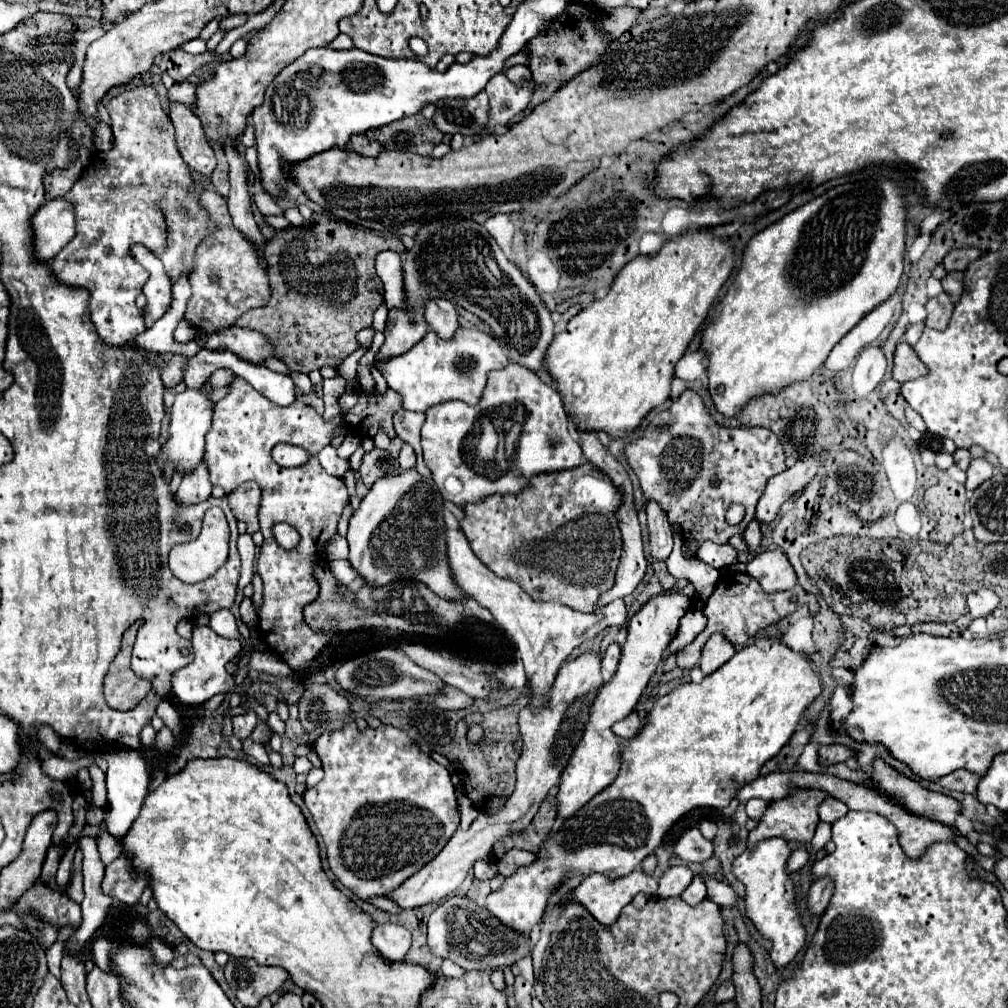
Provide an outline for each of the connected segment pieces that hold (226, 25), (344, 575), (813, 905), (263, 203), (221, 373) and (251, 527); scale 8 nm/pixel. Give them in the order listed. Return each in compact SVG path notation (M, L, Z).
M233 14L233 16L221 18L221 20L219 20L219 28L227 32L227 30L231 30L231 28L235 28L235 26L241 26L245 20L247 20L245 14Z
M337 560L337 562L331 562L329 566L331 566L333 576L345 584L351 584L357 578L357 574L351 570L351 564L347 560Z
M829 878L815 880L809 890L809 910L819 916L827 908L831 896L833 896L833 882Z
M255 180L255 184L253 184L253 200L255 200L255 204L257 204L257 208L259 208L259 212L261 212L263 216L267 216L267 214L283 214L283 208L281 208L279 204L275 204L275 202L269 198L269 194L265 194L265 192L261 190L259 180Z
M221 368L221 370L215 370L211 374L209 382L211 382L213 388L221 388L221 386L229 386L229 382L233 382L233 378L235 378L235 374L231 374L231 370Z
M245 482L239 488L235 488L231 494L227 494L227 502L229 502L233 516L247 524L249 534L259 530L257 510L261 502L261 490L255 482Z

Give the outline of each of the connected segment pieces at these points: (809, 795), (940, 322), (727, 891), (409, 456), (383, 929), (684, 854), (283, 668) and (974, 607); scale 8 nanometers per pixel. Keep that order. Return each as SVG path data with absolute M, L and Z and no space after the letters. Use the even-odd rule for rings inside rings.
M795 790L789 798L785 800L777 800L777 802L771 802L767 812L763 814L763 818L759 820L757 828L749 832L749 842L747 846L749 848L755 848L757 842L761 840L767 840L767 838L773 838L773 836L781 836L785 840L799 840L799 842L809 842L813 838L813 832L817 828L817 810L819 810L819 804L827 798L829 794L823 792L823 790Z
M941 292L937 298L931 298L925 304L925 308L927 308L927 322L925 324L929 328L943 330L949 324L949 320L951 320L951 314L953 314L955 304L953 304L951 296L947 296L945 292Z
M709 874L703 880L705 880L707 890L709 890L709 896L707 898L713 900L715 904L719 904L719 906L733 906L737 902L737 894L735 894L735 890L731 886L727 886L723 882L717 882Z
M403 444L401 454L399 454L399 464L401 464L403 470L409 470L409 468L415 466L415 452L413 452L413 448L409 444Z
M379 924L373 930L373 946L389 962L405 958L411 946L411 932L401 924Z
M691 828L675 844L675 854L687 862L705 862L713 856L713 844L703 838L699 828Z
M253 650L249 664L247 664L247 672L249 670L259 670L259 672L269 672L273 676L293 678L293 670L283 660L279 660L275 654L267 654L267 652L259 652L259 650Z
M977 590L977 592L971 592L967 596L967 612L973 616L973 618L979 618L979 616L989 616L995 608L999 606L999 598L995 592L991 590Z

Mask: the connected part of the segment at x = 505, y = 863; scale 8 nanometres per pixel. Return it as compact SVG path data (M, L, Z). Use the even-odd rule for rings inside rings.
M513 848L509 850L499 862L499 872L503 876L511 876L519 866L525 866L525 864L531 864L535 860L535 854L533 852L525 852L525 850L519 850L519 848Z

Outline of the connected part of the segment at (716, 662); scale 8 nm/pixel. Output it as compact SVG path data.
M713 634L707 644L703 646L703 656L701 656L701 664L699 668L703 670L703 674L711 674L717 668L721 668L729 658L733 658L735 654L735 646L731 642L727 642L727 638L723 634Z

